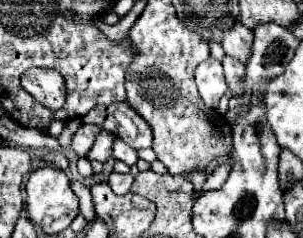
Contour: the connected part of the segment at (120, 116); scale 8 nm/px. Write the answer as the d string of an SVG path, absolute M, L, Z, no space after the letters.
M127 102L93 108L93 112L87 112L81 120L99 124L103 130L113 132L117 138L121 138L135 150L151 148L153 134L149 124Z

